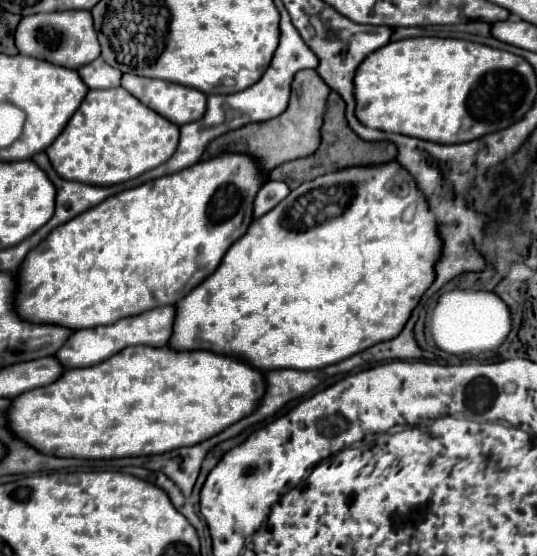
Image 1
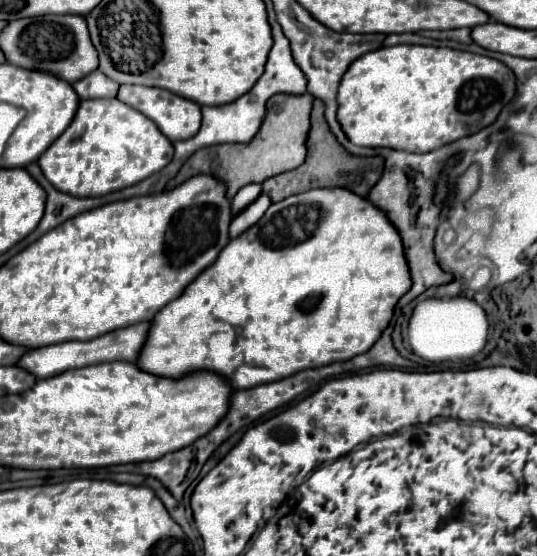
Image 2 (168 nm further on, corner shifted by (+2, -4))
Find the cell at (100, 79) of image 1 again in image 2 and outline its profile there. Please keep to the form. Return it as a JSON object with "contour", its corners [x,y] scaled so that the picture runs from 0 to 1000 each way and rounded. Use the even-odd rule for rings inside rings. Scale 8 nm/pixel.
{"contour":[[[181,124],[158,135],[158,142],[136,149],[136,160],[151,178],[181,178],[181,174],[214,174],[222,153]]]}

